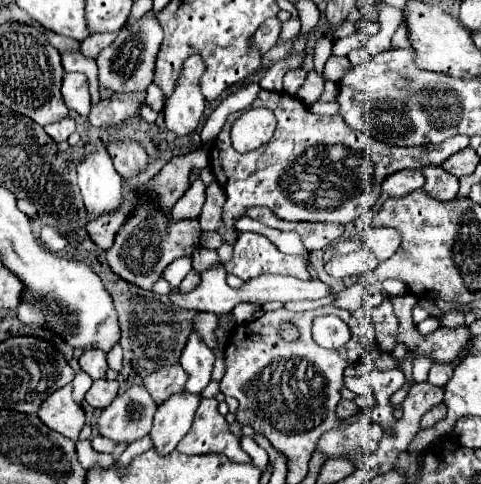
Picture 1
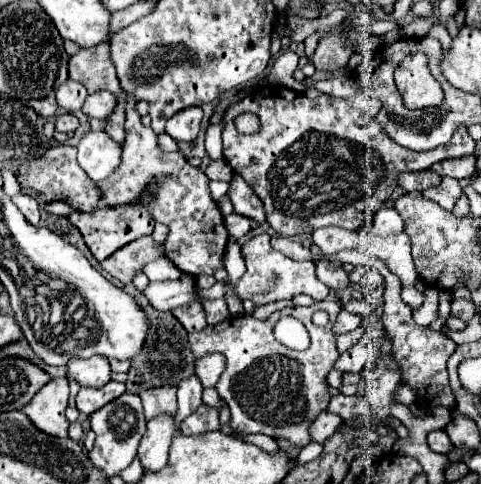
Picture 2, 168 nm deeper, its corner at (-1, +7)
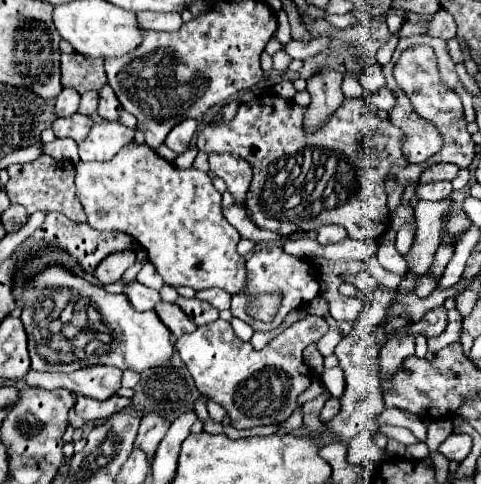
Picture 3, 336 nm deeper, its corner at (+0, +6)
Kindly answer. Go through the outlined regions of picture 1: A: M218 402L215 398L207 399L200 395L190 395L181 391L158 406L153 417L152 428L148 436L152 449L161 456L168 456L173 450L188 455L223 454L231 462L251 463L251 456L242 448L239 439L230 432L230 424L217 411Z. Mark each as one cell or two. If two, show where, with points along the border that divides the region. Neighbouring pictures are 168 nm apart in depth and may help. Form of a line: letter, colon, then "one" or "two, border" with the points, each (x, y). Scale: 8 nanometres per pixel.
A: two, border (202, 397), (194, 412), (191, 425), (177, 443), (176, 449)

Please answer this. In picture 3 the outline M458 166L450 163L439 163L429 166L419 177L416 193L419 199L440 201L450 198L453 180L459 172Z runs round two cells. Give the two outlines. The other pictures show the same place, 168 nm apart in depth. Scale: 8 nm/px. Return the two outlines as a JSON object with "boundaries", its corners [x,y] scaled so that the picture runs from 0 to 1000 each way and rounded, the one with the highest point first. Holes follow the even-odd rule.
{"boundaries":[[[[913,337],[892,343],[871,366],[871,378],[888,380],[898,376],[915,376],[942,372],[954,355],[952,343],[936,337]]],[[[915,374],[888,380],[869,378],[865,386],[867,407],[894,415],[927,413],[936,409],[933,403],[944,395],[938,374]]]]}

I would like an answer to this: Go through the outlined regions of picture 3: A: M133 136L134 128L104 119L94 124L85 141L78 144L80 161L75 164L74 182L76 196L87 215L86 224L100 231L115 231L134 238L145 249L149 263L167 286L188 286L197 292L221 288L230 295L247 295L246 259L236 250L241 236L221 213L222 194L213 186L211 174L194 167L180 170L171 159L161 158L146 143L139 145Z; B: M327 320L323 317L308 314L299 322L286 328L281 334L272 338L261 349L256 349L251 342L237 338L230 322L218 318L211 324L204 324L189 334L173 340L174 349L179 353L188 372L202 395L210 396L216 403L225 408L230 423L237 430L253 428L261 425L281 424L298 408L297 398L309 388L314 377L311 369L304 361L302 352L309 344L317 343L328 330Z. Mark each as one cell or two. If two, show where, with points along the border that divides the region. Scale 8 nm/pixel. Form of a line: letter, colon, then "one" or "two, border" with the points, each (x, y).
A: two, border (133, 141), (126, 144), (111, 159), (95, 163), (80, 161)
B: one

